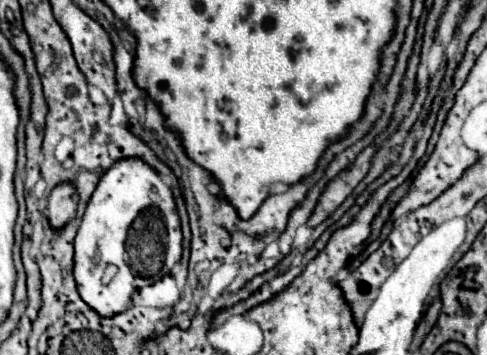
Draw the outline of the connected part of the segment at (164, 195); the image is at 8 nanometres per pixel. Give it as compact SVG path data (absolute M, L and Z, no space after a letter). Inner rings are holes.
M118 160L100 178L74 242L78 294L100 318L126 312L136 290L162 280L180 262L182 230L174 206L170 188L140 160ZM108 266L116 266L118 272L104 284Z

